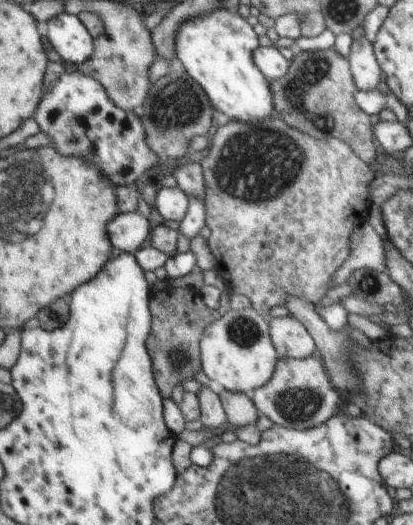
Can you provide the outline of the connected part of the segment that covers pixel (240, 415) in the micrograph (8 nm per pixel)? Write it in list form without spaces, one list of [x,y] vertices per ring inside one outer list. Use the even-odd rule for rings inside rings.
[[[220,388],[218,395],[229,424],[236,427],[256,424],[259,413],[246,393],[229,392],[229,390]]]

